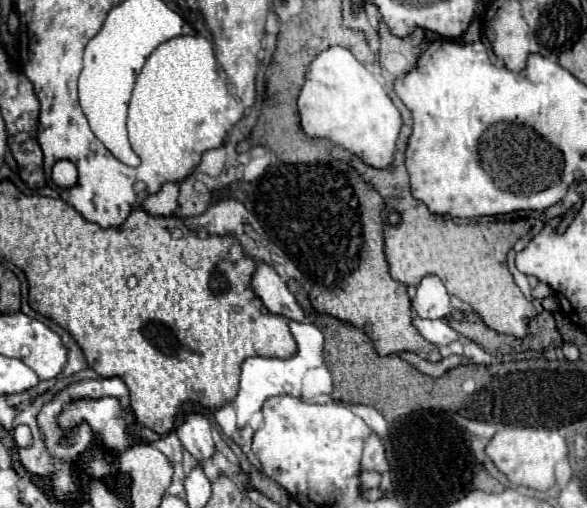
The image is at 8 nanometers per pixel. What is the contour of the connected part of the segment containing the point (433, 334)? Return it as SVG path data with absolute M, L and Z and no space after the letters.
M414 315L414 317L412 317L412 323L414 323L416 331L418 331L426 341L430 341L430 343L434 343L434 345L448 345L448 343L452 343L452 341L458 339L458 333L456 333L446 321L442 321L442 319L430 321L430 319L422 319L422 317Z

